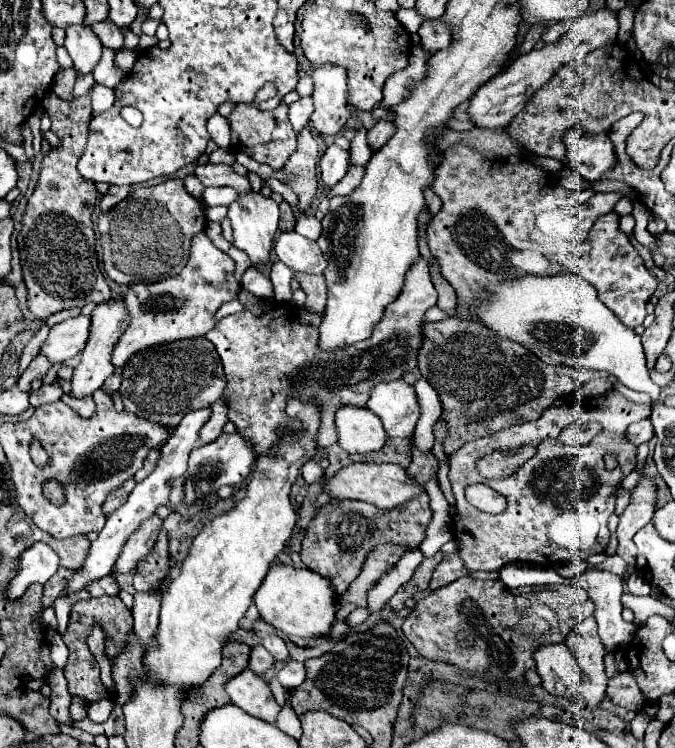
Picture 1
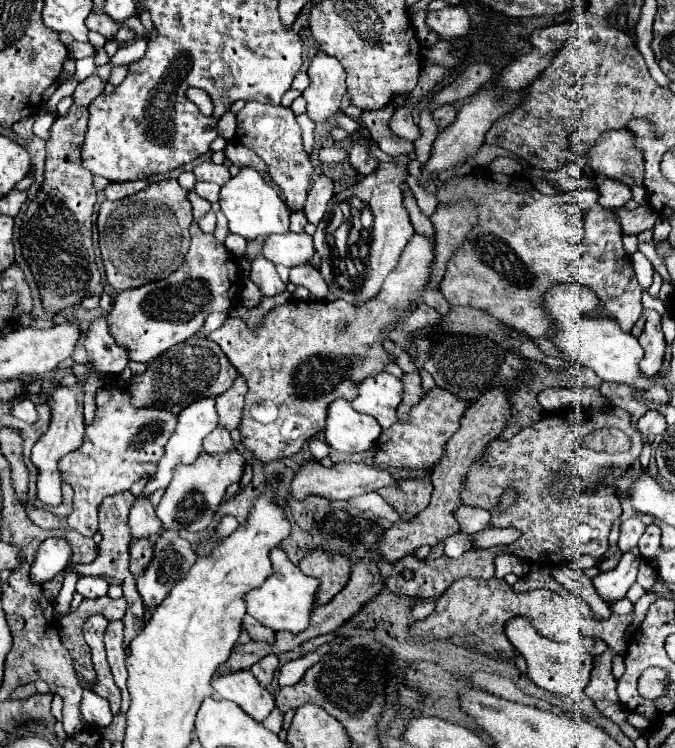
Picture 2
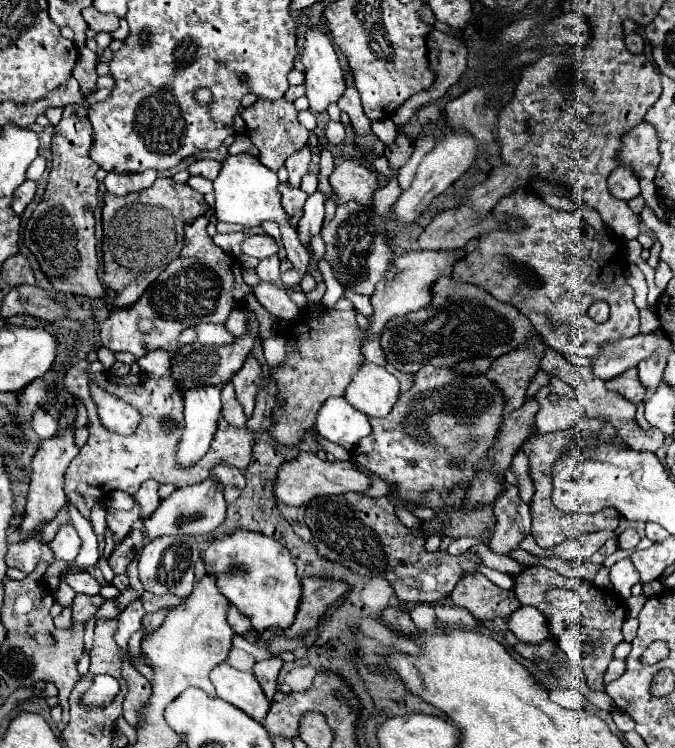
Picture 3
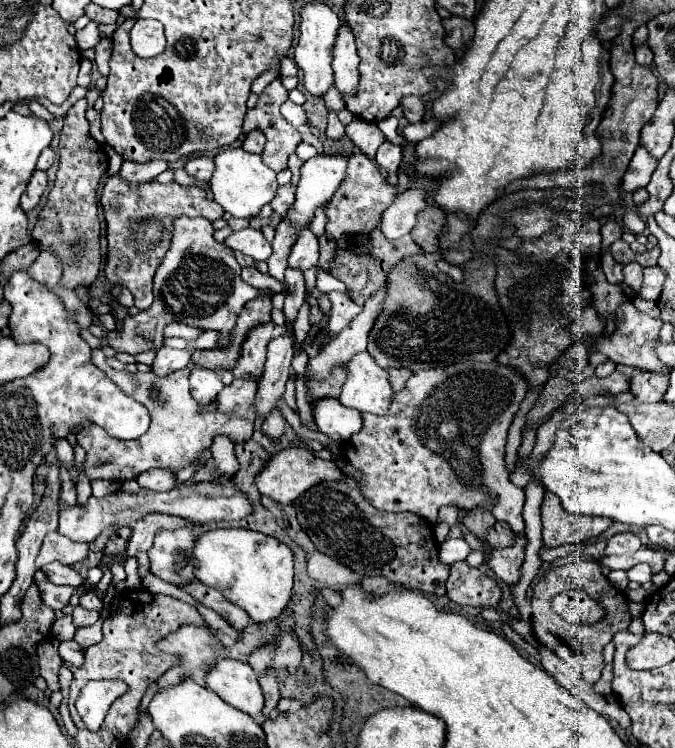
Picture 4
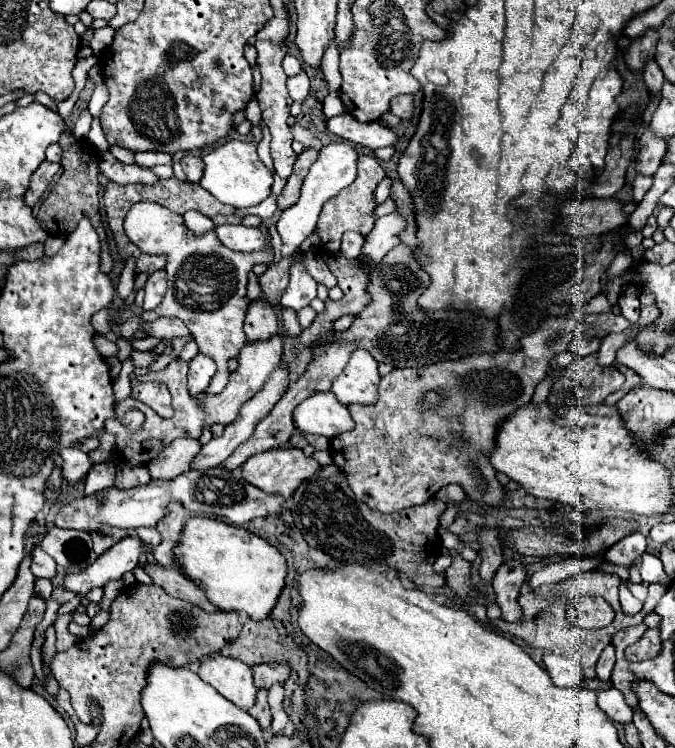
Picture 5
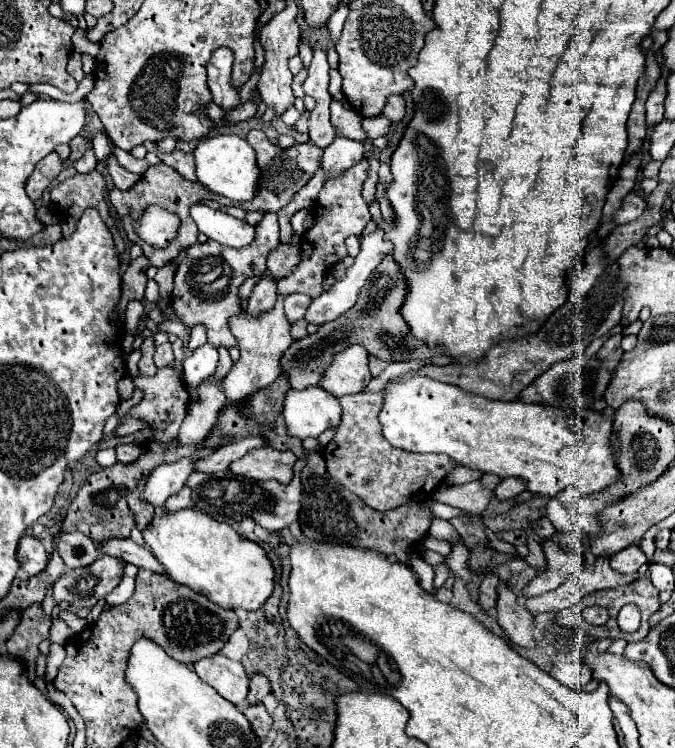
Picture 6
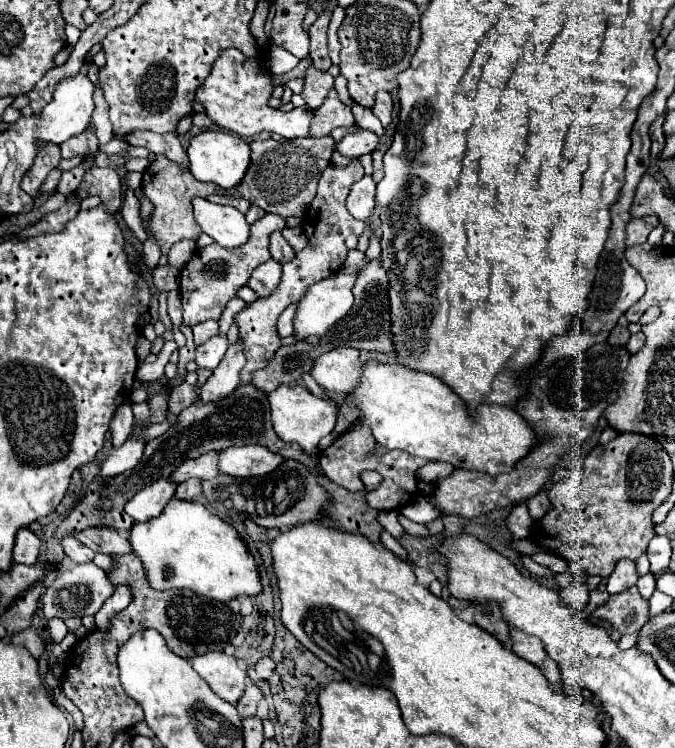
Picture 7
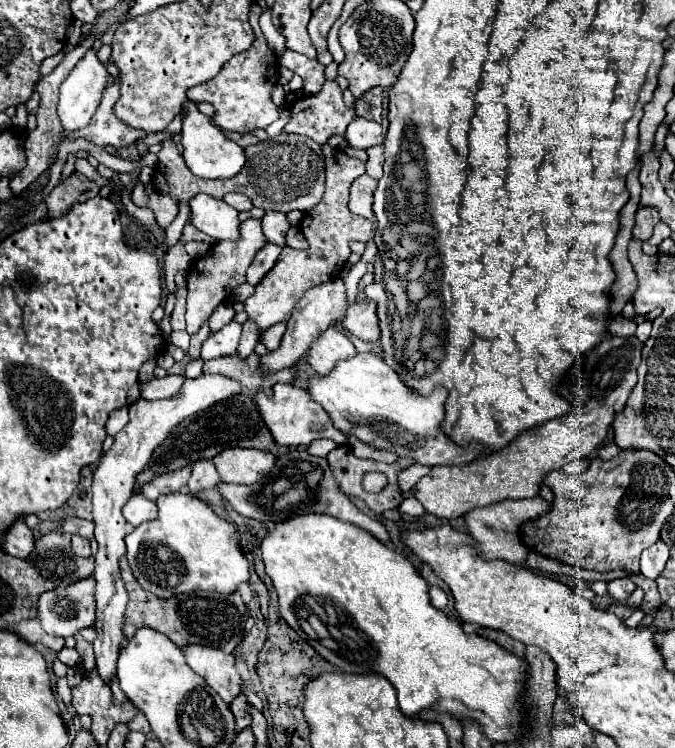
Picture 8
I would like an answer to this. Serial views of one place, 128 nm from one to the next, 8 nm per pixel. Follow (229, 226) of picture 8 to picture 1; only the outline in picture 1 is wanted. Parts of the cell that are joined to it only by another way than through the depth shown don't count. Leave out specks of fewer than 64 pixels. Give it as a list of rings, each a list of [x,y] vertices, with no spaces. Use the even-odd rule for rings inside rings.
[[[282,232],[274,250],[278,260],[296,272],[322,274],[326,268],[326,258],[322,256],[320,246],[298,232]]]

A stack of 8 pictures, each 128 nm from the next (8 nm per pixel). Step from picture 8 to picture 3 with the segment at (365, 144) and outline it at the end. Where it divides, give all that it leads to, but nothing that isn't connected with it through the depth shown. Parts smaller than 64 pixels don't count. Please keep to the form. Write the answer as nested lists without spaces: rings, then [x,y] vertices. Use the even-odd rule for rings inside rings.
[[[308,172],[304,178],[302,178],[302,186],[300,186],[306,194],[314,194],[318,190],[318,174],[316,172]],[[274,254],[274,256],[266,258],[266,260],[260,260],[260,264],[256,266],[256,272],[258,272],[260,280],[274,282],[274,284],[282,286],[282,282],[280,282],[280,258],[278,258],[278,254]]]

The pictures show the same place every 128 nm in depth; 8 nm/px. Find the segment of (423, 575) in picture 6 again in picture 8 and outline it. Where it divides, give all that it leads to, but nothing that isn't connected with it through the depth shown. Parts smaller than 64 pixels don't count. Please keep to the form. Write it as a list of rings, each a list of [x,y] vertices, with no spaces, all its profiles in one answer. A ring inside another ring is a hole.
[[[292,448],[288,454],[276,458],[274,468],[256,484],[252,486],[238,486],[238,484],[218,484],[220,494],[232,504],[236,512],[240,512],[246,518],[254,518],[264,524],[276,524],[282,520],[288,520],[290,516],[296,514],[306,514],[306,512],[318,512],[318,514],[330,514],[338,520],[352,522],[370,534],[374,534],[380,542],[388,542],[388,530],[384,528],[382,522],[366,516],[356,508],[354,502],[350,502],[348,496],[342,496],[332,472],[330,464],[326,458],[310,456],[306,450],[296,450]]]

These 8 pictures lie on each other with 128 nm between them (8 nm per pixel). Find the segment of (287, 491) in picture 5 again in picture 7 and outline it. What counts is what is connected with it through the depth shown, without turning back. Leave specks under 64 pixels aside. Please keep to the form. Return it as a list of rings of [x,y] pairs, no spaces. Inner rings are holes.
[[[240,446],[240,448],[228,448],[220,454],[218,468],[222,474],[234,476],[234,478],[250,478],[252,468],[264,462],[264,476],[276,470],[284,458],[280,454],[270,452],[266,446]]]

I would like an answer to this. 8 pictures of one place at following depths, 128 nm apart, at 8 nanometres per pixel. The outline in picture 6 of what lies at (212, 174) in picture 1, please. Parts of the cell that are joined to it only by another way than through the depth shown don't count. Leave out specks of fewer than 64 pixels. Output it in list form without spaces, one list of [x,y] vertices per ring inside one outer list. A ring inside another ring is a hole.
[[[174,150],[174,152],[164,152],[160,154],[160,160],[168,166],[172,166],[174,170],[180,172],[180,176],[184,176],[186,180],[196,180],[196,174],[194,174],[194,156],[192,154],[186,154],[182,150]]]

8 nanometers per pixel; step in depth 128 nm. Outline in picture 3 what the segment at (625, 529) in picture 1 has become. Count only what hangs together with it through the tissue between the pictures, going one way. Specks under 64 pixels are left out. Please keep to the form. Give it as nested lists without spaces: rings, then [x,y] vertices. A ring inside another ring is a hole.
[[[632,528],[624,530],[624,532],[620,534],[620,538],[618,538],[620,550],[632,550],[632,548],[638,546],[638,542],[640,542],[640,536],[638,536],[638,532],[632,530]]]

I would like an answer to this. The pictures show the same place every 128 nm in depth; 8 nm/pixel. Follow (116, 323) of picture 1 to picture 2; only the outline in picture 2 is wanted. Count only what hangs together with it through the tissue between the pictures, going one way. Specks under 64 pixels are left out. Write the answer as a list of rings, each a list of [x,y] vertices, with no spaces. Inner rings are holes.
[[[98,318],[90,324],[84,346],[90,354],[90,362],[104,374],[120,374],[130,362],[126,350],[118,348],[114,338],[110,336],[106,318]],[[76,382],[76,386],[66,388],[66,386],[58,386],[52,392],[50,398],[50,408],[54,412],[54,418],[50,420],[50,426],[46,430],[44,436],[40,436],[40,440],[34,444],[32,448],[32,462],[38,470],[38,478],[36,478],[36,494],[38,500],[42,504],[62,504],[62,478],[58,472],[58,460],[62,456],[66,456],[68,452],[78,450],[78,446],[82,446],[84,440],[84,416],[82,416],[82,384]]]

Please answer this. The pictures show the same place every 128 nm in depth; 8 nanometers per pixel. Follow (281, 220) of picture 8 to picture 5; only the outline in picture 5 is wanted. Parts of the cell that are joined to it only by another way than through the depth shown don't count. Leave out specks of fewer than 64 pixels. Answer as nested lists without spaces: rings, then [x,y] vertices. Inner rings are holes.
[[[294,252],[294,256],[282,258],[278,264],[268,266],[268,270],[258,278],[260,286],[262,286],[262,296],[266,300],[270,300],[276,308],[278,308],[278,300],[280,300],[280,292],[286,290],[288,280],[290,280],[290,264],[294,264],[294,260],[300,256],[300,252]]]

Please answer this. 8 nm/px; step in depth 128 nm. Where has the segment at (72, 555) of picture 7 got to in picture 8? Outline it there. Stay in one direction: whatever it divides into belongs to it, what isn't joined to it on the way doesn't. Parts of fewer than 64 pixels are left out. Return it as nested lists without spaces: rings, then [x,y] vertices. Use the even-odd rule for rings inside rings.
[[[72,536],[72,552],[76,556],[90,556],[90,542],[82,540],[82,536]]]

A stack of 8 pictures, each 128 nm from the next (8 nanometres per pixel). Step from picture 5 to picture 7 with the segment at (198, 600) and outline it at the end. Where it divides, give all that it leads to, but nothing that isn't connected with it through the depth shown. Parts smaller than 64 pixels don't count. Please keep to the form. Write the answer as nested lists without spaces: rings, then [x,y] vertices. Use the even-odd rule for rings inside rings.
[[[84,528],[82,532],[72,532],[82,544],[92,548],[94,552],[104,552],[104,554],[130,554],[130,542],[128,534],[122,534],[114,528]]]

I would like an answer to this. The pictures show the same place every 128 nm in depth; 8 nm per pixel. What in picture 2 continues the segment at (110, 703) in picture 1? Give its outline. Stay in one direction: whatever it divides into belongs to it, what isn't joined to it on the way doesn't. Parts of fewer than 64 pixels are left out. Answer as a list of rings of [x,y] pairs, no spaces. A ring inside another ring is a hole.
[[[84,690],[84,696],[82,696],[82,704],[80,704],[80,710],[82,710],[82,716],[86,718],[88,724],[92,726],[100,726],[100,728],[106,728],[112,724],[112,712],[110,712],[110,706],[104,698],[96,696],[92,690]]]

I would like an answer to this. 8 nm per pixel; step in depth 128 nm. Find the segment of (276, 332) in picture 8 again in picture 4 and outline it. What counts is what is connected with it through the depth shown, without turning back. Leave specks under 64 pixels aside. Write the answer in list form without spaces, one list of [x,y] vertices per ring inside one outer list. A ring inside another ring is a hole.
[[[304,228],[300,232],[300,238],[292,248],[288,264],[290,264],[290,268],[298,268],[302,272],[306,272],[308,268],[318,264],[318,240],[308,228]]]

